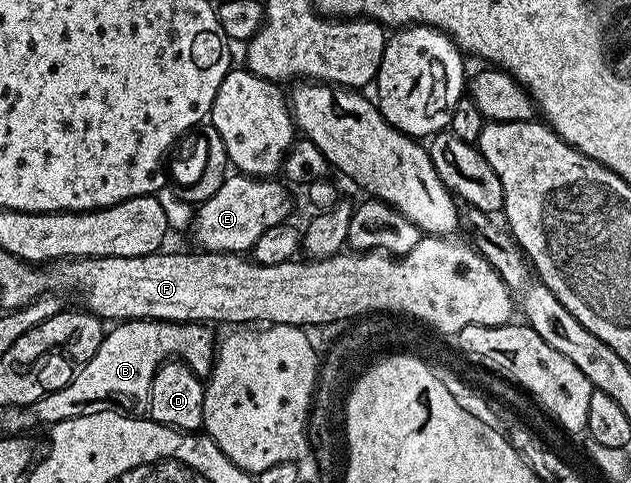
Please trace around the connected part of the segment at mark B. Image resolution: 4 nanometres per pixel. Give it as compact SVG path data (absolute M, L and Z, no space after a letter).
M123 321L114 324L106 332L105 338L99 343L99 351L95 351L93 358L76 373L59 391L51 391L34 405L28 406L27 413L33 421L42 421L45 427L51 427L60 421L78 417L84 413L96 410L98 407L112 407L118 411L137 411L149 400L152 379L162 364L170 359L181 361L201 379L208 378L213 370L215 356L215 337L208 324L182 323L179 321Z

